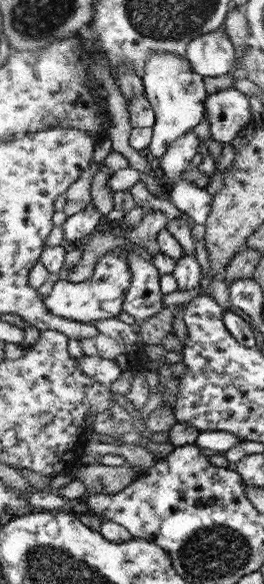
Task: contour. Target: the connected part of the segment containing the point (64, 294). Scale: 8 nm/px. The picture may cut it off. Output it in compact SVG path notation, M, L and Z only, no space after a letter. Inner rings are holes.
M110 251L97 263L91 279L80 283L69 280L60 280L51 294L45 298L46 305L52 313L83 323L96 323L108 318L118 318L123 312L125 294L133 282L133 273L126 255Z

